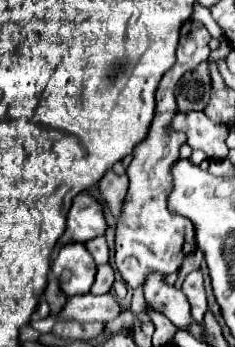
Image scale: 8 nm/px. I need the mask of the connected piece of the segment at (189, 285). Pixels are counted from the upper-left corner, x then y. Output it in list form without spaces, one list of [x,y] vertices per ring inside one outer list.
[[[193,271],[185,277],[181,291],[185,293],[189,305],[191,305],[191,315],[197,323],[203,323],[203,315],[207,311],[207,297],[205,297],[205,287],[203,287],[203,275],[201,271]]]

